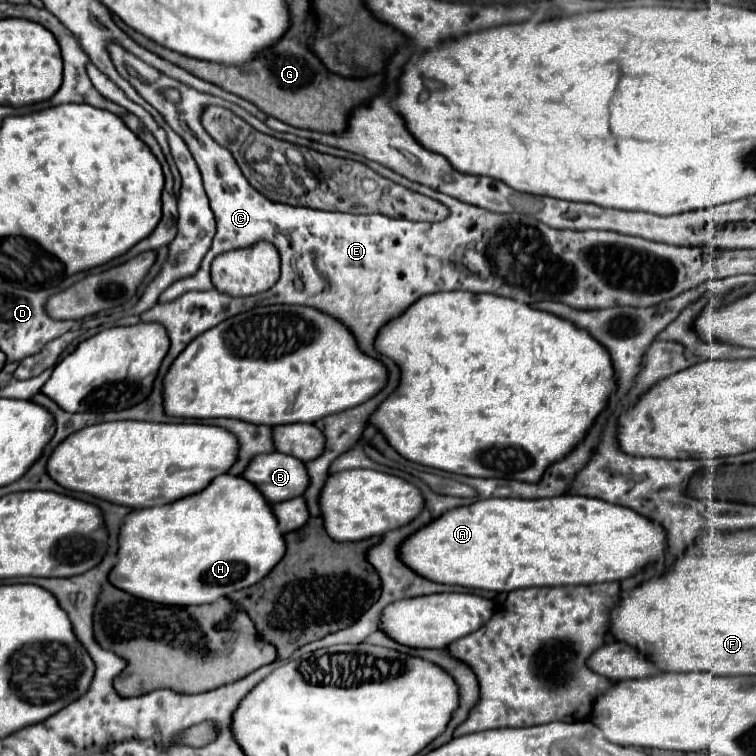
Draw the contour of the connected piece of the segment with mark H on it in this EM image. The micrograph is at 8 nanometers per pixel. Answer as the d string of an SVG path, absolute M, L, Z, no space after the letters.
M226 474L226 478L212 482L210 490L202 490L198 498L186 498L186 502L174 502L174 506L142 508L130 514L122 526L118 560L110 572L110 584L128 594L136 594L136 598L146 598L158 604L212 604L222 596L264 580L284 554L286 542L284 534L278 530L278 518L272 504L246 478Z

